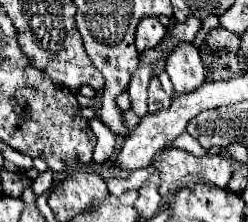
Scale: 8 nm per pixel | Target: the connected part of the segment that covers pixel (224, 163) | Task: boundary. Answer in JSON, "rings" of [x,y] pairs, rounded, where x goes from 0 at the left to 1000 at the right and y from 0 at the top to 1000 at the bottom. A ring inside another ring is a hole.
{"rings":[[[685,667],[669,703],[645,703],[621,766],[645,784],[653,811],[653,883],[718,865],[718,847],[742,847],[750,829],[782,820],[831,820],[871,829],[879,847],[919,847],[935,793],[935,712],[911,694],[798,712],[750,676]]]}

